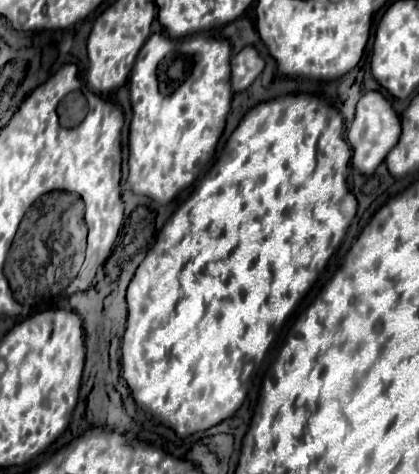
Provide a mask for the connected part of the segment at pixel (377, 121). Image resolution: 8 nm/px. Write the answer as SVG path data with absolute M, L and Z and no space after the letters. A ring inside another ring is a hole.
M380 91L364 93L356 105L356 117L346 129L346 139L352 147L352 167L358 169L362 175L372 175L376 167L386 159L390 149L398 143L400 133L400 117L384 99L384 95Z

